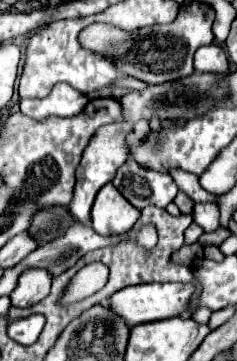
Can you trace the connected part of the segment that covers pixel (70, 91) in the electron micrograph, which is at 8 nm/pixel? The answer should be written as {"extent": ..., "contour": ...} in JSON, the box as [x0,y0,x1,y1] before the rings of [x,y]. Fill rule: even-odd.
{"extent":[20,83,88,121],"contour":[[[58,83],[46,99],[20,99],[20,111],[36,121],[46,117],[72,117],[80,113],[88,97],[66,83]]]}

